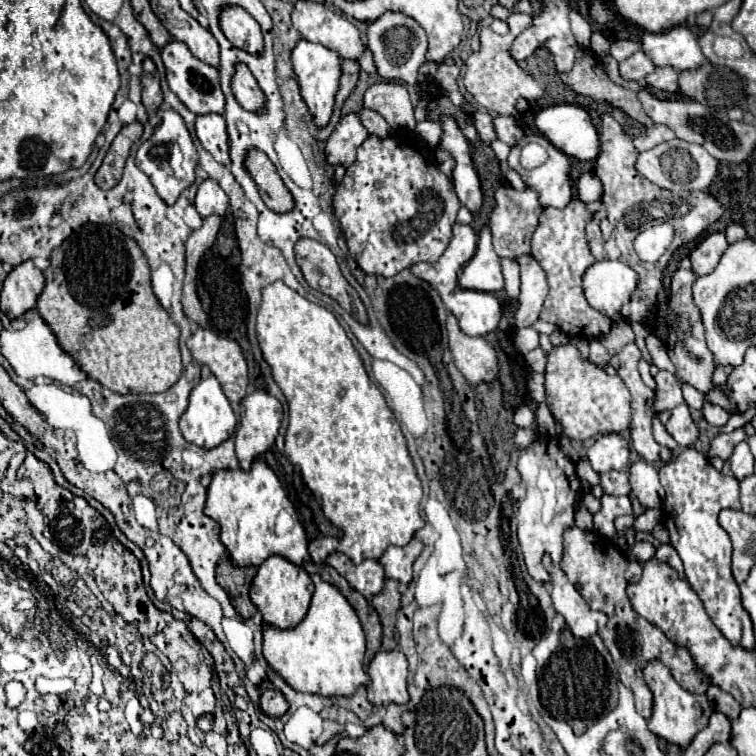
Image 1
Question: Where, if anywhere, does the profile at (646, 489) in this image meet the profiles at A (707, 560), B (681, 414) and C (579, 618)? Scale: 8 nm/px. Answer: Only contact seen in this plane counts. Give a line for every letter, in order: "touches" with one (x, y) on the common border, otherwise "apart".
A: touches (662, 487)
B: apart
C: apart

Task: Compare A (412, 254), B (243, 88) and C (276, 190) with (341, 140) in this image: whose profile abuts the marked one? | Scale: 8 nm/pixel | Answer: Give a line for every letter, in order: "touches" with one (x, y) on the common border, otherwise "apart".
A: touches (357, 149)
B: apart
C: apart

